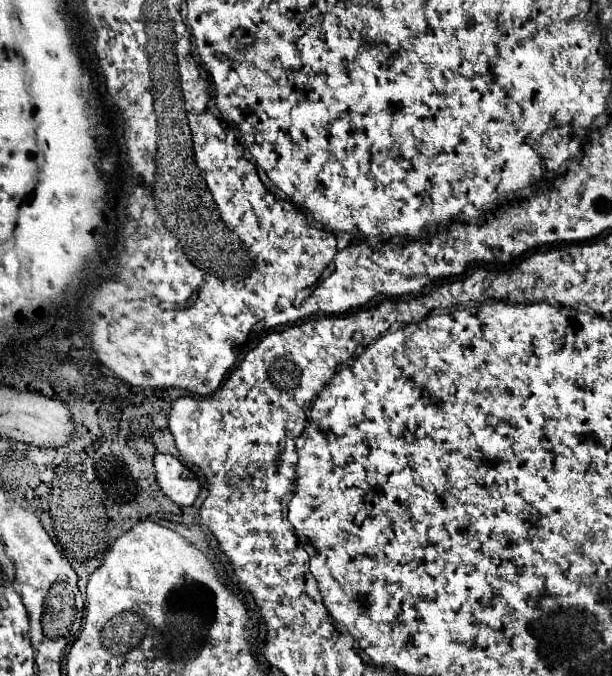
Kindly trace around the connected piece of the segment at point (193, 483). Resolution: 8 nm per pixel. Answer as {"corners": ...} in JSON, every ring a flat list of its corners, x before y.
{"corners":[[156,454,154,456,154,468,156,468,156,480,160,490,178,506,192,506,198,492,200,482,190,474,190,470,180,464,170,454]]}

